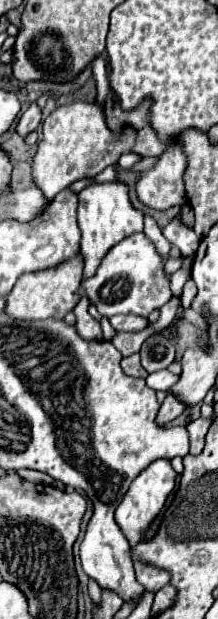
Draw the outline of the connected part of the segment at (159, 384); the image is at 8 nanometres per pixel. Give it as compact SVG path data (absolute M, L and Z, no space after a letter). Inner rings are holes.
M167 369L163 371L155 371L154 373L149 373L146 378L146 384L155 389L155 391L169 391L177 381L179 381L180 375L175 375Z

